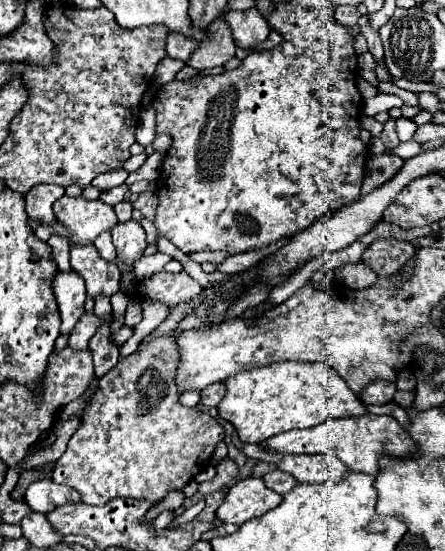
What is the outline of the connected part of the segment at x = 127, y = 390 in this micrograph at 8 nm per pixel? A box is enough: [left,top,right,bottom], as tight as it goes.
[53,329,225,503]

